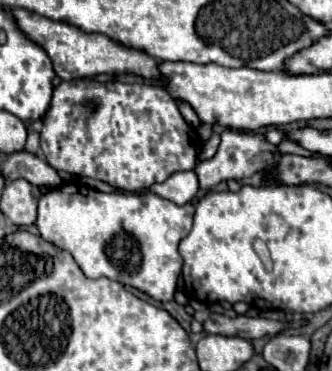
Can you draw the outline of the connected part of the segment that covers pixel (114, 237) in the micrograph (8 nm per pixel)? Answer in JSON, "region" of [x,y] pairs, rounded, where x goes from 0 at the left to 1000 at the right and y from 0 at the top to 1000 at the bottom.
{"region":[[[187,496],[175,507],[145,512],[114,544],[114,593],[108,609],[120,636],[145,647],[157,663],[211,679],[241,717],[241,728],[265,749],[319,744],[331,755],[355,755],[380,771],[398,771],[476,814],[512,814],[524,803],[530,760],[548,728],[548,695],[536,685],[536,652],[578,615],[584,555],[554,550],[536,555],[512,539],[494,539],[470,523],[440,528],[373,528],[373,523],[313,523],[277,512],[253,496]]]}

